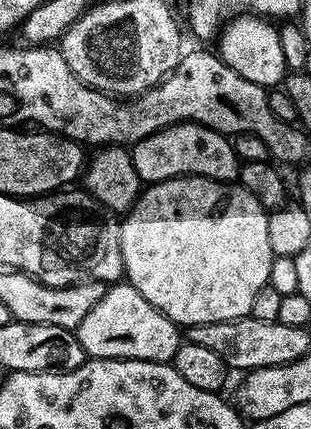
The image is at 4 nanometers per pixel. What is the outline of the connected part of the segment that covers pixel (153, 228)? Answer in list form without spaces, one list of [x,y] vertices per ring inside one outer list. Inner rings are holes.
[[[182,175],[178,179],[167,179],[161,183],[153,183],[145,186],[140,192],[132,210],[123,216],[120,225],[120,236],[122,237],[122,261],[124,262],[124,279],[131,283],[150,305],[154,305],[166,317],[170,317],[178,325],[185,328],[197,327],[203,323],[217,323],[218,321],[234,321],[251,316],[252,306],[259,291],[268,286],[270,277],[270,265],[273,261],[273,253],[270,249],[270,229],[268,228],[269,212],[265,211],[263,205],[256,198],[239,185],[232,183],[219,183],[217,179],[207,179],[197,175]]]

